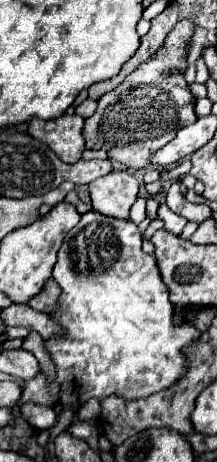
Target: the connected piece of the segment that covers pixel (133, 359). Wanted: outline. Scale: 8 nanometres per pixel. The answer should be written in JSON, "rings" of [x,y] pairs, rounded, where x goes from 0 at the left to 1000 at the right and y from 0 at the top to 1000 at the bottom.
{"rings":[[[438,455],[392,459],[373,481],[300,511],[244,589],[253,610],[281,619],[281,641],[263,645],[253,680],[235,684],[281,710],[281,723],[244,723],[207,736],[207,758],[253,792],[253,818],[217,823],[207,805],[180,801],[171,814],[106,827],[88,870],[152,870],[263,887],[327,883],[336,892],[364,892],[364,883],[419,861],[484,866],[530,853],[576,866],[631,866],[742,848],[853,814],[853,753],[899,745],[926,719],[889,697],[797,697],[779,628],[742,606],[742,589],[724,589],[714,554],[668,550],[650,524],[659,515],[622,481],[475,468]]]}

